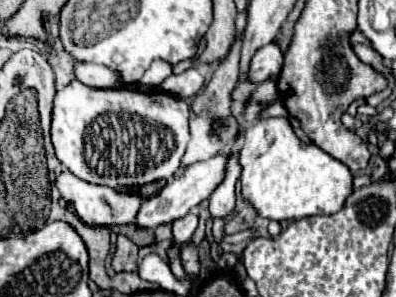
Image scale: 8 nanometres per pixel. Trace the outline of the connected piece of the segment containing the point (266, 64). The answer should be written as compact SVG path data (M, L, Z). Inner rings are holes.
M268 43L266 47L258 49L256 55L252 57L252 63L250 63L250 81L266 81L266 79L272 79L280 73L284 65L284 53L282 49L278 47L278 43Z

